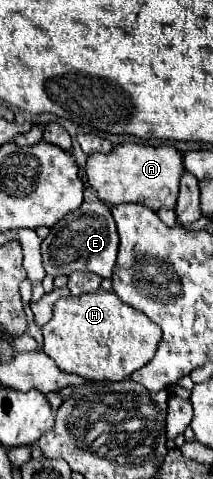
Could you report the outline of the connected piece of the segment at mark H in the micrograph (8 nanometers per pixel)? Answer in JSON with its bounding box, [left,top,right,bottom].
[43,289,161,381]

